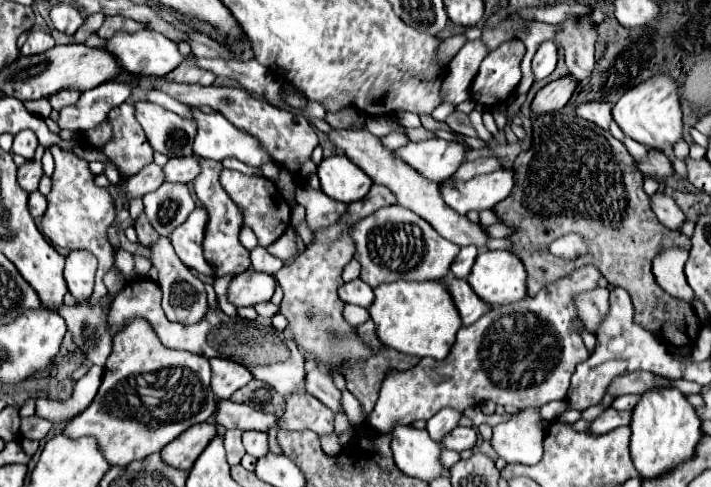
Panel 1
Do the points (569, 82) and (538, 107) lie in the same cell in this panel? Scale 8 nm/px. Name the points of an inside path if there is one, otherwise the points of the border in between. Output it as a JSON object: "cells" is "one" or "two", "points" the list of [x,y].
{"cells":"one","points":[[553,96]]}

